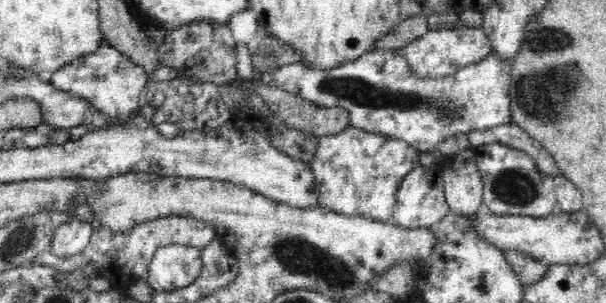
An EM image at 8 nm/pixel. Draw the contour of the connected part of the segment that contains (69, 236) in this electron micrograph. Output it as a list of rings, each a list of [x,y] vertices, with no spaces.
[[[73,217],[56,231],[51,250],[58,257],[73,256],[89,244],[94,232],[93,222],[83,222]]]

